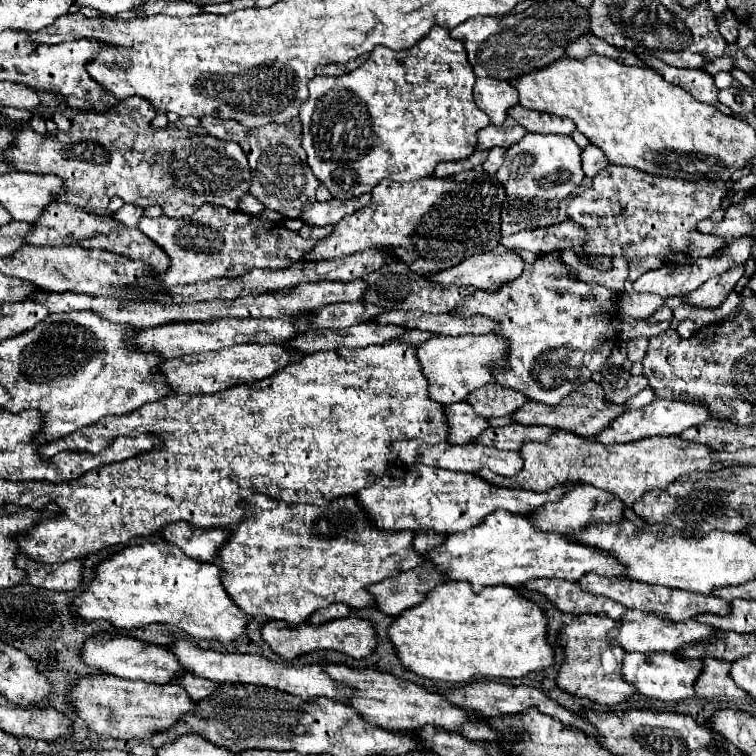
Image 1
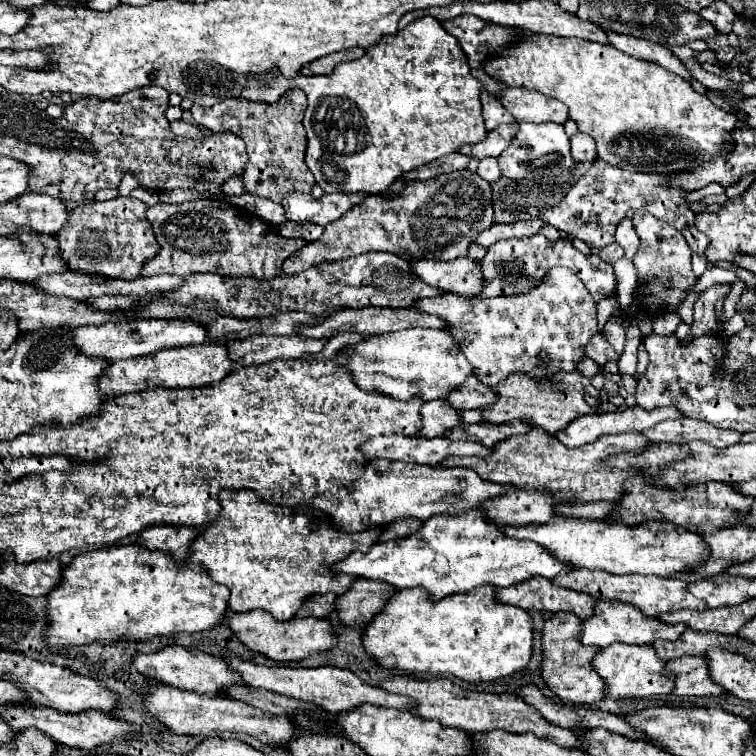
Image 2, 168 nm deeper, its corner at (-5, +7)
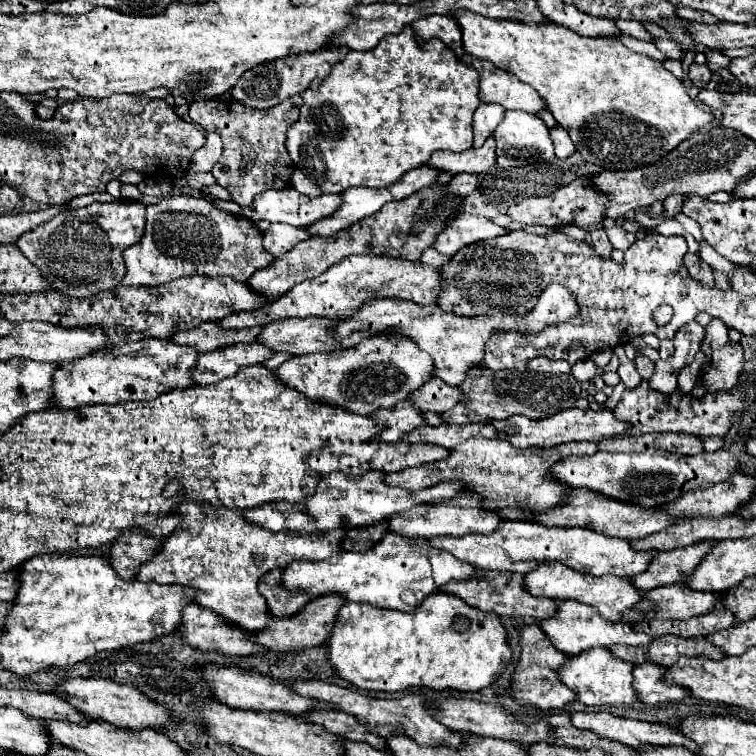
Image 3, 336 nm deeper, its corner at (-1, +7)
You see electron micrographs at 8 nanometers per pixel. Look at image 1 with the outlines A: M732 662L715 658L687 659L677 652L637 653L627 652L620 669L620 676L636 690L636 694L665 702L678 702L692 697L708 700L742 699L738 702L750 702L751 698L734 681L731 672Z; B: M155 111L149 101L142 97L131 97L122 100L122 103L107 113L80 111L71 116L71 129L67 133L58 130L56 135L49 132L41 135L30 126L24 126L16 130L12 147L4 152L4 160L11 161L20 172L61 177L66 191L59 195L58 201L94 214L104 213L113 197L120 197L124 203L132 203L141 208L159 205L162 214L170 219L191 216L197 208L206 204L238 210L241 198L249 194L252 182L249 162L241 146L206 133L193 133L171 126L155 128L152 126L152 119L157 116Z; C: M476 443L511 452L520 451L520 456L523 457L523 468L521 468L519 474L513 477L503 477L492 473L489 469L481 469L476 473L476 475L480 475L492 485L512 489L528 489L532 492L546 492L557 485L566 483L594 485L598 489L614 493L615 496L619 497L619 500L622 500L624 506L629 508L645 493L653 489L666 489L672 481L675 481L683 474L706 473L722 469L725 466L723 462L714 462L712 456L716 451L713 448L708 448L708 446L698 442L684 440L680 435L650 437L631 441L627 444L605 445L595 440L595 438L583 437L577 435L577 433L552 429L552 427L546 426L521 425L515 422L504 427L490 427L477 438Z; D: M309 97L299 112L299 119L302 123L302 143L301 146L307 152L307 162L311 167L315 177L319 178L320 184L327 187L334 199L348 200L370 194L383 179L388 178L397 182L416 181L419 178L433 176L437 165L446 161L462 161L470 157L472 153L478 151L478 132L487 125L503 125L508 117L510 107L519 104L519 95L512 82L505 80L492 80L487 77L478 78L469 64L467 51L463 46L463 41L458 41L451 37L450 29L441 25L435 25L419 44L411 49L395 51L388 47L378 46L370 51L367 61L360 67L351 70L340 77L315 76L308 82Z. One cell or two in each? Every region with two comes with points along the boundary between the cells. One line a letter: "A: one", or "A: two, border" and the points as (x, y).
A: two, border (702, 660), (702, 670), (694, 682), (696, 695)
B: one
C: two, border (558, 432), (555, 432), (546, 441), (526, 441), (520, 447), (520, 450)
D: two, border (478, 78), (472, 88), (473, 99), (487, 115), (490, 124)

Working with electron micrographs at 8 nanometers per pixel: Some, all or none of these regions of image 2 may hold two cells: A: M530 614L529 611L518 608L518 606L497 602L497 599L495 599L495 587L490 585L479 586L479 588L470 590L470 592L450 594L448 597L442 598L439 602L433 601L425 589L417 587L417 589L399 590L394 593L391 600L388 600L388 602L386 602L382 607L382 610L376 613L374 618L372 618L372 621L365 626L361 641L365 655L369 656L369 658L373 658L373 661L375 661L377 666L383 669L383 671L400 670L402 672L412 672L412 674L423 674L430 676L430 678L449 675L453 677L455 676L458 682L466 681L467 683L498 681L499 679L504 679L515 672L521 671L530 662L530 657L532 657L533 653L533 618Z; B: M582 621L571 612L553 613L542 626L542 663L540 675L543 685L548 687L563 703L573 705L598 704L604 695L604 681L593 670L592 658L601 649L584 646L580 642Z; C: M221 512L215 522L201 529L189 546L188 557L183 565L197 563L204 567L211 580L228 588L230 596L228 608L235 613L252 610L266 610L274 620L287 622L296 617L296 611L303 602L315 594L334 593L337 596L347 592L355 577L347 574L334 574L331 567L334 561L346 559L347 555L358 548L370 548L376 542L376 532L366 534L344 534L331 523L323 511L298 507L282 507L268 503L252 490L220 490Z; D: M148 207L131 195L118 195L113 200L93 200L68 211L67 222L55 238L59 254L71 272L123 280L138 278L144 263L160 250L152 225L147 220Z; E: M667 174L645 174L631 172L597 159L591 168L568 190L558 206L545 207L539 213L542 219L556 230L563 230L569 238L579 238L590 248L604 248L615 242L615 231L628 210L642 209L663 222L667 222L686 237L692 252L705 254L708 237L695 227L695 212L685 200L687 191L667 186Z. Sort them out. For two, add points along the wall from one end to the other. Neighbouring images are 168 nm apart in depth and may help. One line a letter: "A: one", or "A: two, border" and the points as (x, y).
A: one
B: one
C: one
D: one
E: one

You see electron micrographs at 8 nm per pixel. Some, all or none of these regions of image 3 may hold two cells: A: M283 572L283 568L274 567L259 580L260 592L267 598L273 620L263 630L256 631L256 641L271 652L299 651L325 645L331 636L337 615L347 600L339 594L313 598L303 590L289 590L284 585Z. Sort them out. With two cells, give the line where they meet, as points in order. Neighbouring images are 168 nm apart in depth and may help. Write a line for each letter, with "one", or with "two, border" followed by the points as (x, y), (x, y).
A: two, border (313, 598), (290, 617), (281, 618), (275, 615), (273, 617)

